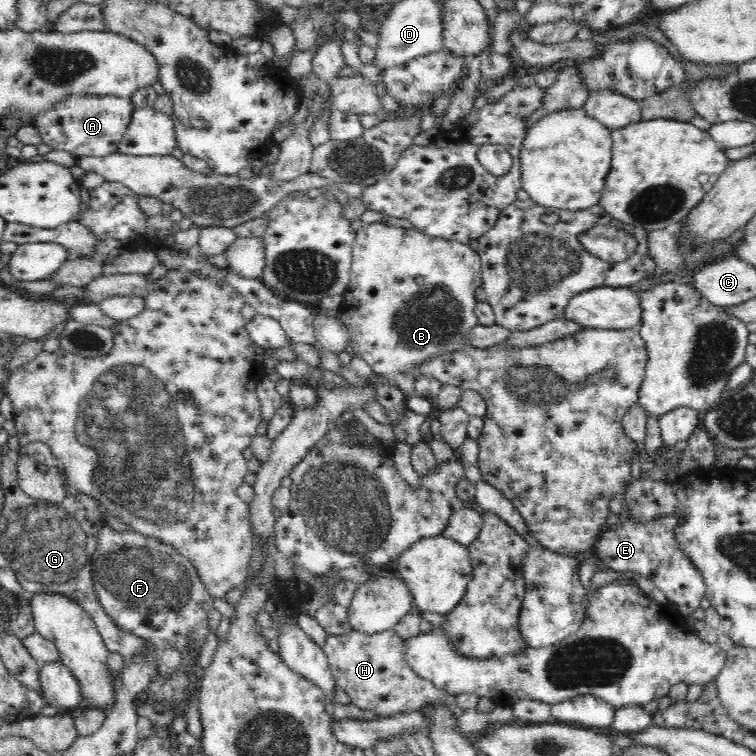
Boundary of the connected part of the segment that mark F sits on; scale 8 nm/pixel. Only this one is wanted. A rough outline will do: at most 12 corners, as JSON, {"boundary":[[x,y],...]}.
{"boundary":[[103,524],[90,567],[120,628],[179,650],[209,632],[189,558]]}

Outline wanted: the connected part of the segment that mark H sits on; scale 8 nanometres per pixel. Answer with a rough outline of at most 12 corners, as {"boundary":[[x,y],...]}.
{"boundary":[[394,629],[327,634],[332,678],[379,717],[457,695],[418,677]]}

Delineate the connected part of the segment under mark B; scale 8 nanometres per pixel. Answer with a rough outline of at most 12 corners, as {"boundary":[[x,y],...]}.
{"boundary":[[364,223],[336,317],[407,396],[470,345],[481,262]]}

